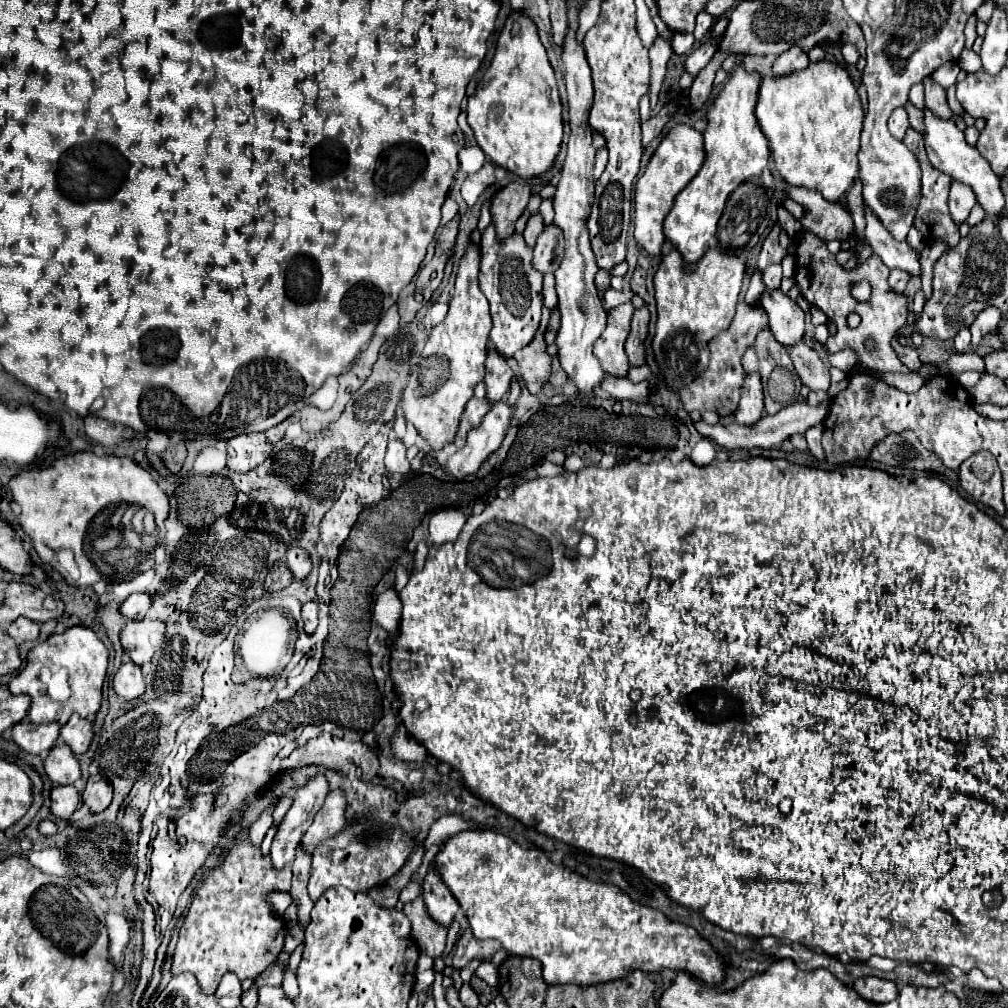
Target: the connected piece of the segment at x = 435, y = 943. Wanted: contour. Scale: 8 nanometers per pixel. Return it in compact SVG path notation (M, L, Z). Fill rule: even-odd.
M415 899L413 903L407 903L405 909L403 909L413 925L413 939L419 947L421 953L427 953L429 957L441 957L443 955L443 949L445 949L445 935L447 935L447 929L437 925L427 909L425 909L425 903L423 899Z

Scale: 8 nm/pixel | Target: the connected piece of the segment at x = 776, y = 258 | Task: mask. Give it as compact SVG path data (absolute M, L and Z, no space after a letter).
M775 225L769 235L765 237L763 241L763 247L761 247L761 255L759 255L759 261L757 261L757 267L763 271L769 263L779 263L783 257L785 257L785 251L781 249L779 245L779 233L783 229L779 225Z

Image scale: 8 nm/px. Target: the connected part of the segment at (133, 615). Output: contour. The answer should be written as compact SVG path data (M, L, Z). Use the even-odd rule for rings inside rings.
M133 593L125 599L125 603L119 607L119 611L127 619L143 619L149 607L151 607L151 597L149 595Z

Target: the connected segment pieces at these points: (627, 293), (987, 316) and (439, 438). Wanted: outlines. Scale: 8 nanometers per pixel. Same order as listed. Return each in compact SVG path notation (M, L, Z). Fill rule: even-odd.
M609 287L609 289L603 293L603 309L613 309L613 307L617 307L617 305L621 305L621 303L627 303L631 297L633 297L631 287L623 287L621 291Z
M989 307L989 309L985 309L985 311L981 311L977 315L977 319L973 321L973 325L969 327L969 331L973 335L973 349L975 351L981 347L983 337L993 335L997 331L999 321L1001 321L1001 313L997 309L993 309L993 307Z
M469 243L465 255L459 263L455 295L449 305L447 317L441 325L431 329L429 341L421 351L421 361L415 361L411 379L403 391L403 411L405 419L415 425L419 435L429 443L431 451L441 449L445 443L451 443L461 413L467 401L473 397L475 385L485 377L485 359L487 359L487 341L492 328L489 303L479 289L479 261L481 253L475 243Z

